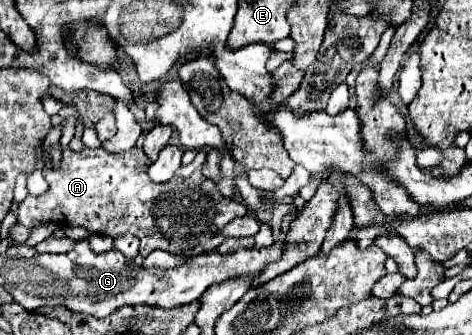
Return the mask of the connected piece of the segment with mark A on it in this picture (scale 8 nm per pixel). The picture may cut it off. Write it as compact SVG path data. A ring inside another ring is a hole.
M65 147L59 169L43 171L49 183L47 193L27 195L19 205L17 223L31 229L41 221L61 221L71 227L83 227L91 235L109 237L131 233L139 237L139 251L145 257L155 249L169 253L191 249L219 233L231 219L247 215L247 207L223 197L215 183L201 175L201 167L187 179L175 177L169 183L157 185L147 177L147 169L139 171L147 163L145 159L139 147L117 153L109 153L103 147L83 147L81 151Z

